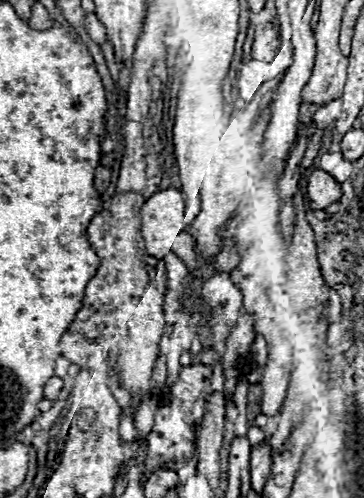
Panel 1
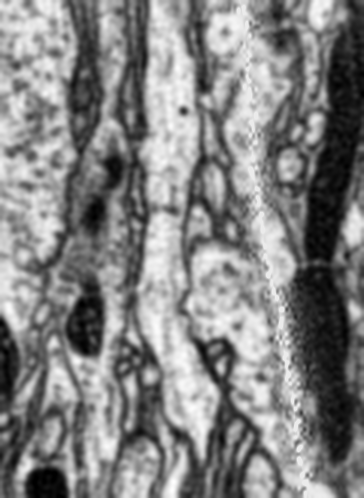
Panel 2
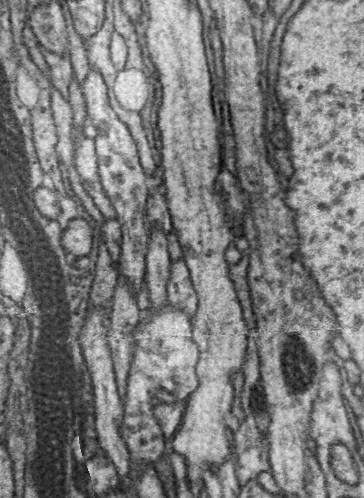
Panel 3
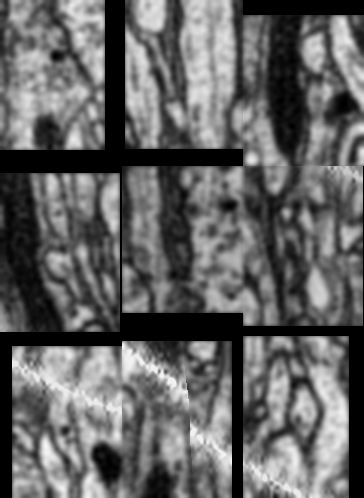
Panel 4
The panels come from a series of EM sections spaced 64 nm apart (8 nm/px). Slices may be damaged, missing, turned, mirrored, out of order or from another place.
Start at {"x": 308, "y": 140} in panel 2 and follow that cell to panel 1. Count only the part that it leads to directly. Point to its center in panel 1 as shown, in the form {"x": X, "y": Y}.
{"x": 354, "y": 144}

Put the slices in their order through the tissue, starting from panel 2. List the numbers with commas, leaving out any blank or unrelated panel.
2, 3, 4, 1

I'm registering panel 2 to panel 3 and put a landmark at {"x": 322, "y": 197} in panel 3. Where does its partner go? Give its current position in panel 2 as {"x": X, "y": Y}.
{"x": 43, "y": 165}

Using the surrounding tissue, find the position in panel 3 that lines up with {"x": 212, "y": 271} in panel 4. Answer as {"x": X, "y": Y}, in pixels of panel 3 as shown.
{"x": 318, "y": 179}

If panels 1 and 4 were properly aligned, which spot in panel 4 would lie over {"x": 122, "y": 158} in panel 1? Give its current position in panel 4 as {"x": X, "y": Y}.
{"x": 166, "y": 234}

